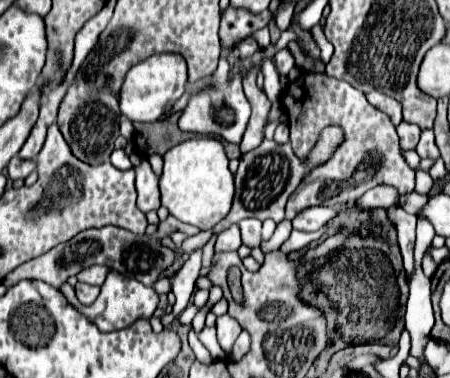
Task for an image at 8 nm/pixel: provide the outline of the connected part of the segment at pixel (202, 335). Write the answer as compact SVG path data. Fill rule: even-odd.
M204 326L202 332L198 332L198 338L200 338L200 342L210 350L212 358L216 358L216 360L226 360L226 354L224 354L224 350L220 348L220 344L218 344L218 340L216 340L216 330L214 330L214 328Z

